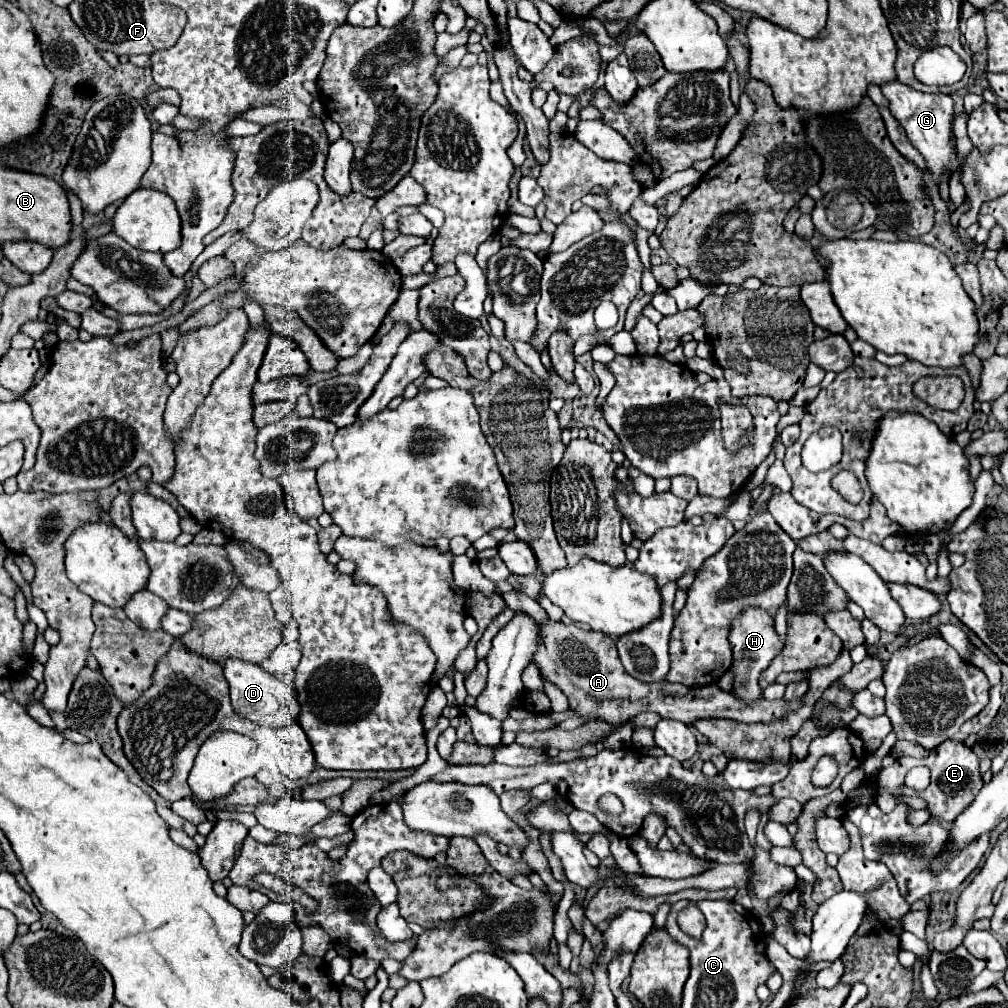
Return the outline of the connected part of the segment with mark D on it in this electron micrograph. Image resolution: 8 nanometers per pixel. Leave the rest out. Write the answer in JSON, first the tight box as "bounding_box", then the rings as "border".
{"bounding_box":[224,658,300,726],"border":[[[226,658],[224,660],[224,678],[230,684],[230,698],[232,698],[232,704],[234,704],[234,710],[238,712],[238,716],[248,718],[262,726],[282,726],[282,724],[288,724],[290,720],[298,718],[300,706],[294,696],[294,690],[290,686],[286,686],[282,680],[278,680],[276,676],[262,670],[258,664]]]}

